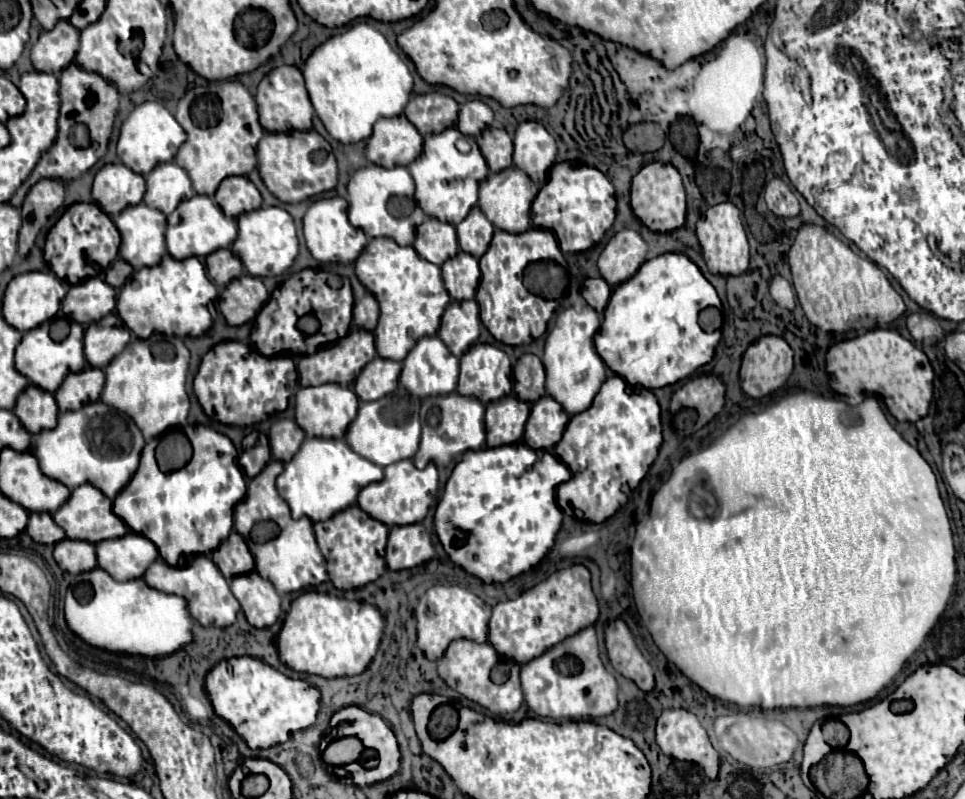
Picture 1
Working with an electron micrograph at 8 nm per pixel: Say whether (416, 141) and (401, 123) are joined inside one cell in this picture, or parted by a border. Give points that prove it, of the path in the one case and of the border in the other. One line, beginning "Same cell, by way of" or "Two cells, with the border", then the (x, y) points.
Same cell, by way of (408, 132)

